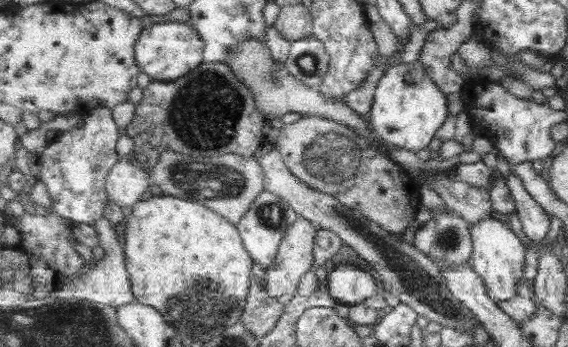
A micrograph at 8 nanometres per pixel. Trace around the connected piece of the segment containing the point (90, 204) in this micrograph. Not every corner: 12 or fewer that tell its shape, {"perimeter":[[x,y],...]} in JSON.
{"perimeter":[[95,108],[50,140],[40,179],[61,217],[105,215],[119,125]]}

